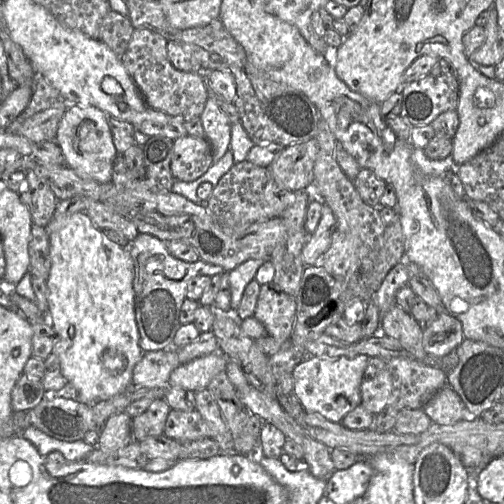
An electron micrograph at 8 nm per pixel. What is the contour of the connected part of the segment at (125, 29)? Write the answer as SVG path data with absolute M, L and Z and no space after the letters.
M110 10L100 24L98 39L122 59L134 29L128 16Z

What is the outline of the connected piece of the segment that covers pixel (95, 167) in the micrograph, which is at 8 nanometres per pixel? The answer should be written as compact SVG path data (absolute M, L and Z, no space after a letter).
M69 104L59 122L55 142L65 157L65 165L82 178L99 183L112 181L113 162L118 153L107 123L107 115L102 110L89 105Z

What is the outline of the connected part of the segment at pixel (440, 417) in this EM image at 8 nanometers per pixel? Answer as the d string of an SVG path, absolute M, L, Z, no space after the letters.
M448 385L441 389L423 411L435 424L451 425L465 418L467 409L461 397Z

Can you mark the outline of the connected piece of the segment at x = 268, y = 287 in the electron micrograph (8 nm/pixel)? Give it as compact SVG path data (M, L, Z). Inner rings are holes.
M272 283L263 284L253 317L264 325L267 336L286 341L296 319L296 298L276 289Z

